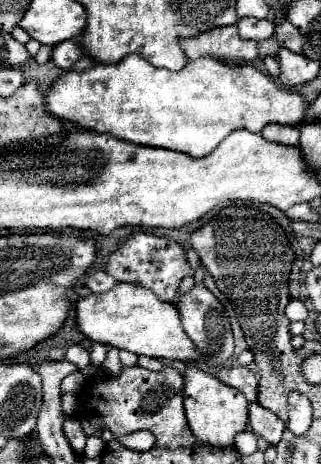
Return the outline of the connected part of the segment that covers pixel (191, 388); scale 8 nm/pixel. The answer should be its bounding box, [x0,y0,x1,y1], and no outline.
[184,365,248,447]

